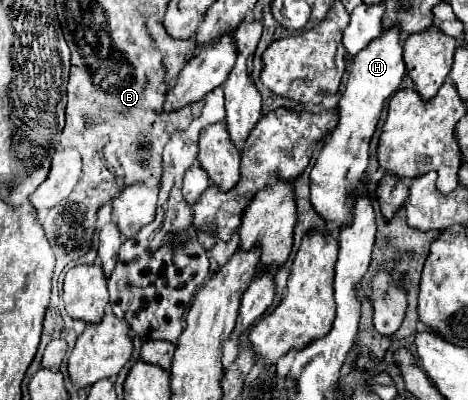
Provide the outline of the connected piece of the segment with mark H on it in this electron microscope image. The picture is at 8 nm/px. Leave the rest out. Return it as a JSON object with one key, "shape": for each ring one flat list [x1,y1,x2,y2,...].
{"shape":[[398,28,386,30,380,38,370,42,356,58,354,68,348,74,348,82,338,100,338,124,326,138,318,160,310,172,310,202,316,214,326,222,326,230,340,230,350,224,350,206,354,206,354,194,368,166,368,144,380,120,384,102,398,90,406,74,402,60,402,44]]}

